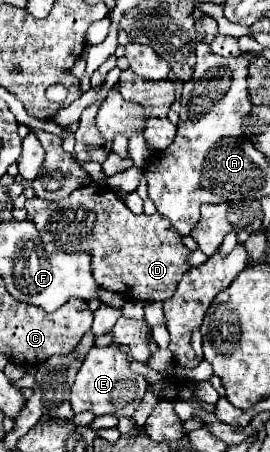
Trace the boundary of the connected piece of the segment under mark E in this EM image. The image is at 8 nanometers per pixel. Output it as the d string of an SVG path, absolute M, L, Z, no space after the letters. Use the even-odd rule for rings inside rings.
M117 345L91 347L71 387L71 409L73 413L91 411L95 415L115 415L117 419L133 417L145 391L147 381L143 379L143 375L137 375L129 369L129 359L119 351Z

